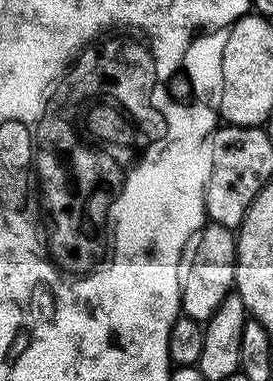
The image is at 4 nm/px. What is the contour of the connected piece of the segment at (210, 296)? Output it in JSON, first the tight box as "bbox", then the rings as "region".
{"bbox":[178,222,236,321],"region":[[[207,222],[186,236],[186,244],[178,257],[178,290],[181,314],[205,321],[216,313],[220,301],[231,294],[234,287],[236,235],[231,228]]]}

